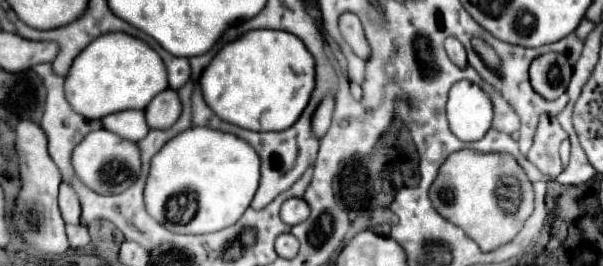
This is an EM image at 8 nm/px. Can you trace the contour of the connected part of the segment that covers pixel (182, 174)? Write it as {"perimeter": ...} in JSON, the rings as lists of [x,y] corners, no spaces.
{"perimeter":[[[190,128],[166,142],[150,160],[144,188],[146,212],[166,230],[176,234],[218,232],[232,226],[244,214],[254,198],[258,180],[260,158],[252,146],[232,134],[212,128]]]}

